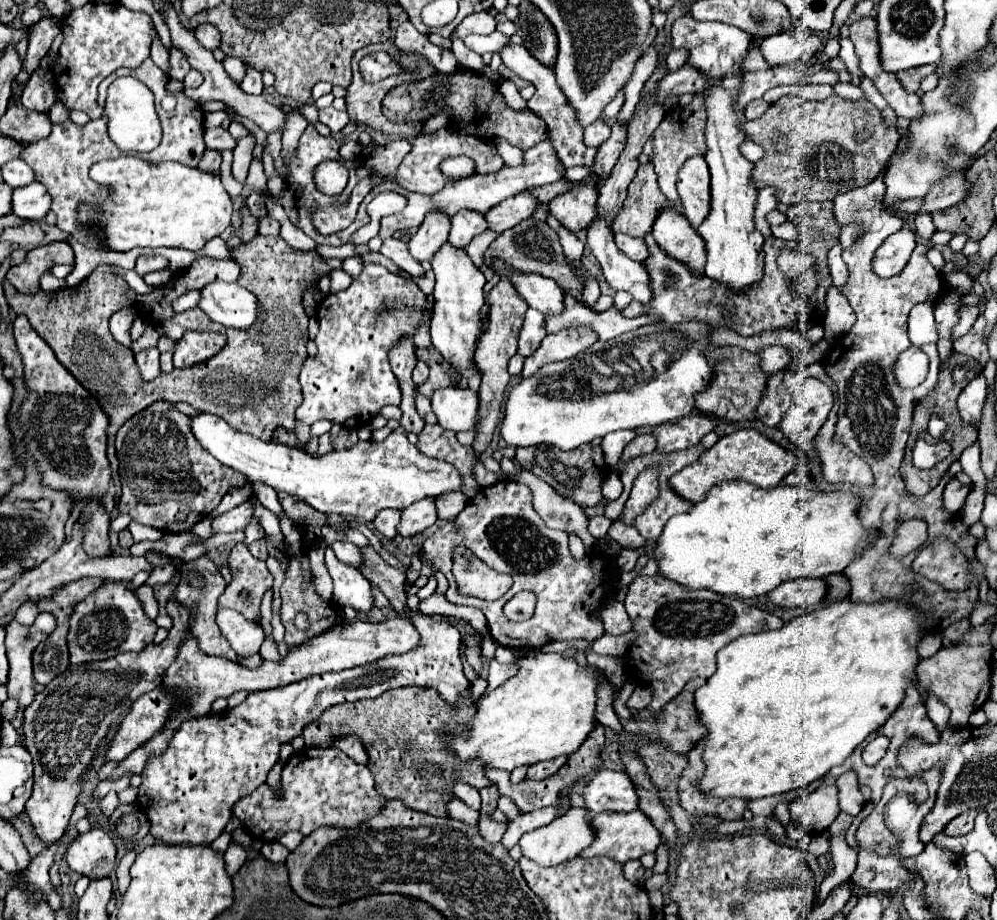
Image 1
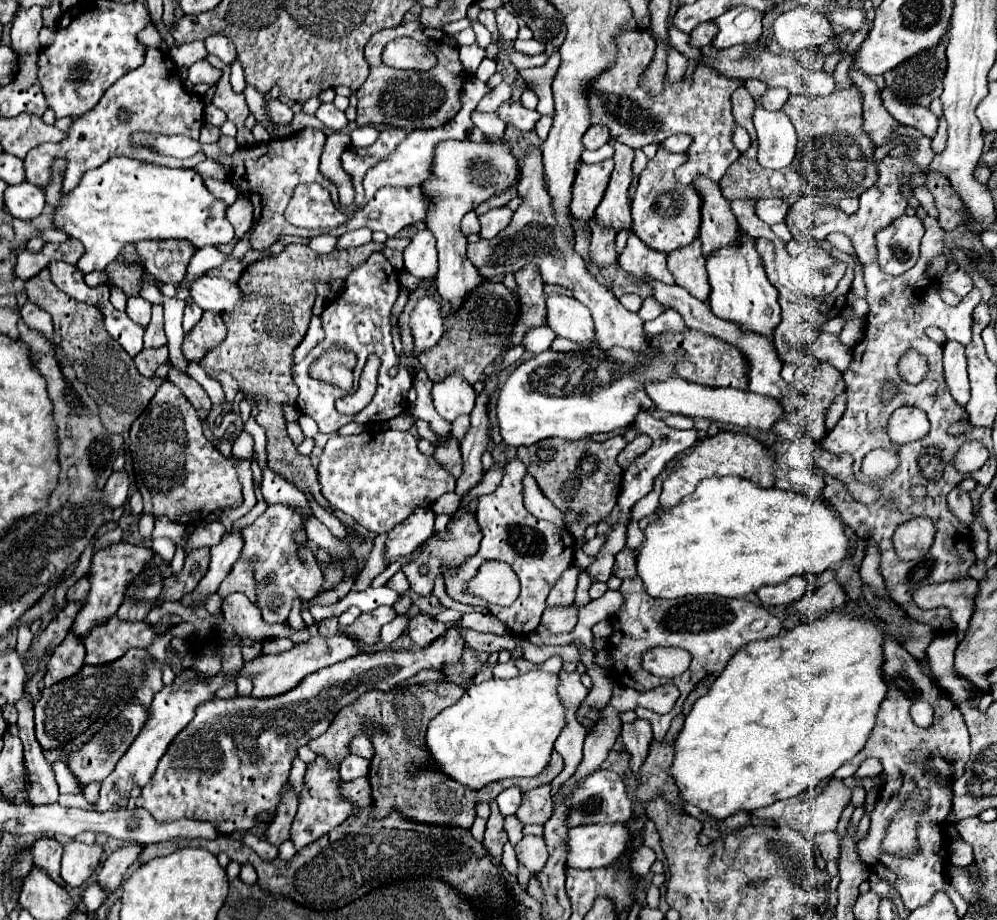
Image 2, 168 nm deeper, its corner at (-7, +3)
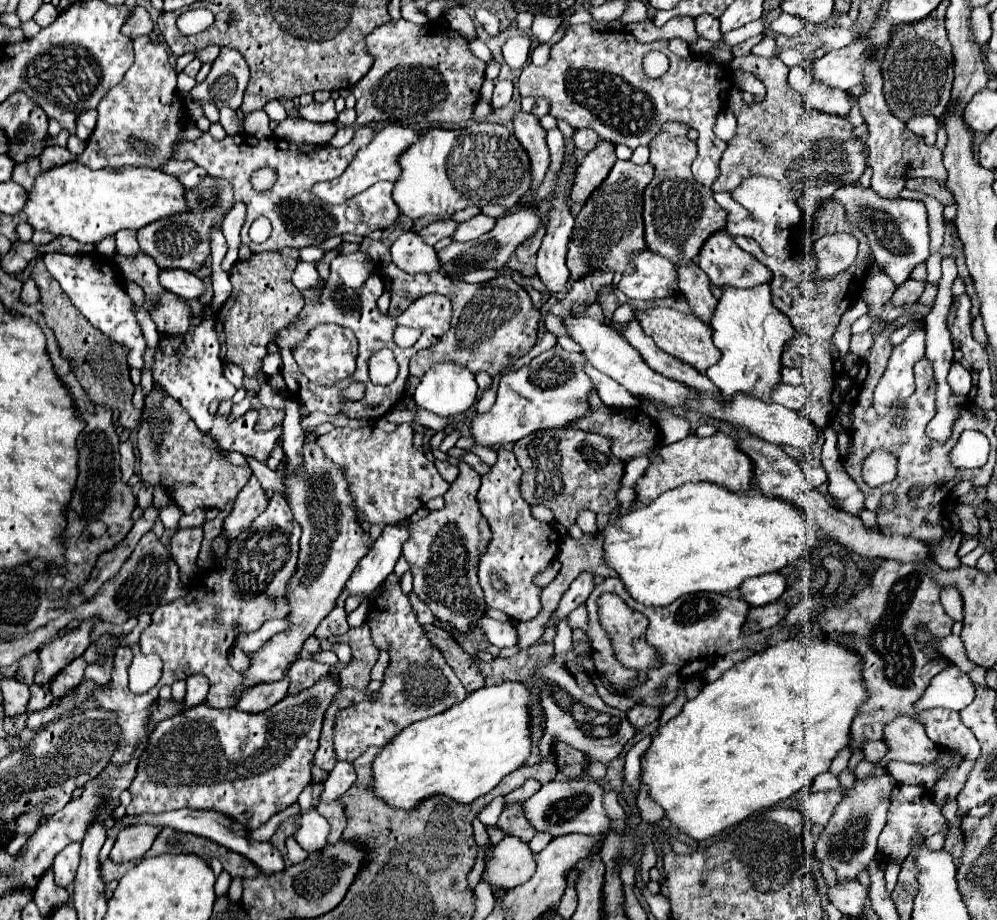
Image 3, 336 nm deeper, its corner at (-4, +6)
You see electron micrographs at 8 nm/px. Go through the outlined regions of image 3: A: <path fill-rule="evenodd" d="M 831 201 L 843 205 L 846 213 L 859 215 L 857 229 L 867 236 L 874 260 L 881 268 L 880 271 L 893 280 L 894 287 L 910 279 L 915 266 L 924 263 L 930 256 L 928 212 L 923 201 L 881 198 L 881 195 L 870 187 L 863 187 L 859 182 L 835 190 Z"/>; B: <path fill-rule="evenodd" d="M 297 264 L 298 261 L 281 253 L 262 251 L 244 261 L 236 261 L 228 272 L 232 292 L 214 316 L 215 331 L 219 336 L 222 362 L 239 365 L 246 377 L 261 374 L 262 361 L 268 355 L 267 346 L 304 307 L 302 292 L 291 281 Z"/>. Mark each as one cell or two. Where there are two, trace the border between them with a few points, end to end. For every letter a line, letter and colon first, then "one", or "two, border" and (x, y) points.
A: one
B: one

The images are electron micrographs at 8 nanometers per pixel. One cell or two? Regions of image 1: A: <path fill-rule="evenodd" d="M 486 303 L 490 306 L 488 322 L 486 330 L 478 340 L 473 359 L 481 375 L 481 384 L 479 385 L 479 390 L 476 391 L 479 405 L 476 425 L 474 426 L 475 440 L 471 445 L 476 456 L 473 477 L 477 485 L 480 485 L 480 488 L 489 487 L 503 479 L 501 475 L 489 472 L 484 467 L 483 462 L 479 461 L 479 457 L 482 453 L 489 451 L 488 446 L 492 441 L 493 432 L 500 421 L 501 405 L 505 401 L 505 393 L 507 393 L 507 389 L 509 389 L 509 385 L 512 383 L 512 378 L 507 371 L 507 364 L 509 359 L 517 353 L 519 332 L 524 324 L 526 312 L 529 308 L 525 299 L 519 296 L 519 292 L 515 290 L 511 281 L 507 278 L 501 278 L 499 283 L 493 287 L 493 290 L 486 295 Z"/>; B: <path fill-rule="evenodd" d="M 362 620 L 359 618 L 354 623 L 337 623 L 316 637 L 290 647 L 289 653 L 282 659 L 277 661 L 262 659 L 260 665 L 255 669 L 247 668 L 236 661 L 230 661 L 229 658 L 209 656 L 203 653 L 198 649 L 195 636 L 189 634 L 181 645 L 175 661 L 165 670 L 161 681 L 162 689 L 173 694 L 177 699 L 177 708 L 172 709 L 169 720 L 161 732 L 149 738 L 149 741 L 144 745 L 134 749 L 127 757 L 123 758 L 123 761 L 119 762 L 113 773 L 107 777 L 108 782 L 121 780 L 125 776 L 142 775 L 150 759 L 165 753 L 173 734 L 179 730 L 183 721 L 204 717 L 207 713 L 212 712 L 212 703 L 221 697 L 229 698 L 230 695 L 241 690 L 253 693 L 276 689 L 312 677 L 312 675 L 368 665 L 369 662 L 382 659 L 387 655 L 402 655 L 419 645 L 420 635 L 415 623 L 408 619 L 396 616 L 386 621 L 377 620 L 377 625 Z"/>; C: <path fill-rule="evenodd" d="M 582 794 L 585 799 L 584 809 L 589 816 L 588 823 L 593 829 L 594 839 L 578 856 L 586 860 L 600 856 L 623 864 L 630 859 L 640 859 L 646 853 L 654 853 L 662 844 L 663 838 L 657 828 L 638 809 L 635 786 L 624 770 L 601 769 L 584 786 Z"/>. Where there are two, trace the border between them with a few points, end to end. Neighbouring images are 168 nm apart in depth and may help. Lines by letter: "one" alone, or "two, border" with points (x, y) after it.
A: one
B: one
C: two, border (637, 807), (635, 810), (627, 812), (603, 811), (589, 817)

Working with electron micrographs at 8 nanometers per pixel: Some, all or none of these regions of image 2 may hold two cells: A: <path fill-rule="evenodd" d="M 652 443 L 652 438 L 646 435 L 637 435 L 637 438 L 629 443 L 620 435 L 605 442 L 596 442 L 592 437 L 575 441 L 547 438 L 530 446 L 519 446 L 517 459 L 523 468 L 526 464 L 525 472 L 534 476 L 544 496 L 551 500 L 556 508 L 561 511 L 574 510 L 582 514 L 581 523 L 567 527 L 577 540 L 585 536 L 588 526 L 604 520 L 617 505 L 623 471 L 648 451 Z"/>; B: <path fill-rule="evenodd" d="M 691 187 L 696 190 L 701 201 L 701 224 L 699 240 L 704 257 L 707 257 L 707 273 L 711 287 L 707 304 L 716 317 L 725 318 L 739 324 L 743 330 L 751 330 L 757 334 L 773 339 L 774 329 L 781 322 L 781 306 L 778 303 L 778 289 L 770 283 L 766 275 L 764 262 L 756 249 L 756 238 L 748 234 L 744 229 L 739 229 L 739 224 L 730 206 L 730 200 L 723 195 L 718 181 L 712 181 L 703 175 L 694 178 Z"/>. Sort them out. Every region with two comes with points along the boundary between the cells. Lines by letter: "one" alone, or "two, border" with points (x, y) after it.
A: two, border (627, 443), (616, 457), (617, 465), (622, 471)
B: two, border (739, 229), (731, 241), (716, 249), (707, 257)

